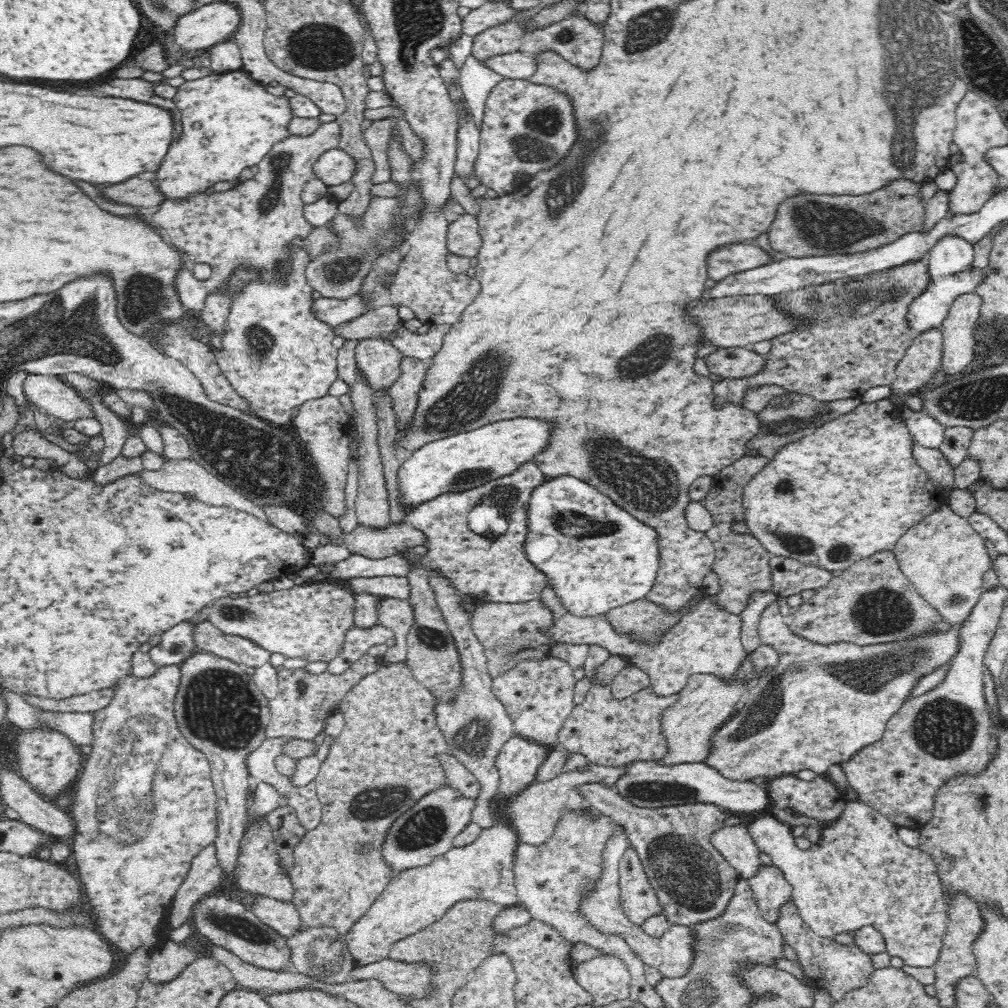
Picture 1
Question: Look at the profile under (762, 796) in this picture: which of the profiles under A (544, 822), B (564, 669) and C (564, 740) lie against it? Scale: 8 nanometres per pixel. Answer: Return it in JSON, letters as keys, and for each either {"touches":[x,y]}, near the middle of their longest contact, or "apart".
{"A":{"touches":[621,775]},"B":"apart","C":{"touches":[639,760]}}

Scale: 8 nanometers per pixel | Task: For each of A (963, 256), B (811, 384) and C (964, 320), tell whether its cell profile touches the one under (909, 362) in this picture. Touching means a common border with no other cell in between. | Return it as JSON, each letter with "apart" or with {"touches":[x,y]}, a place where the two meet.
{"A":{"touches":[929,327]},"B":{"touches":[901,357]},"C":{"touches":[942,345]}}

